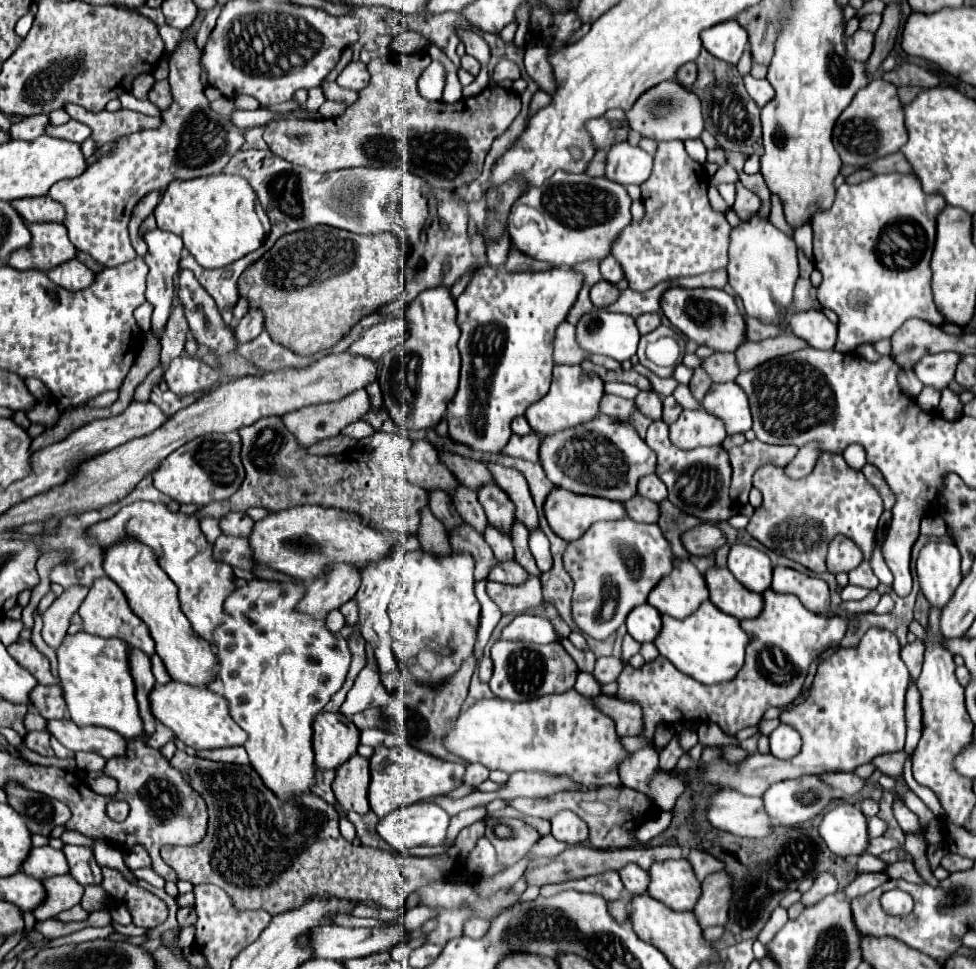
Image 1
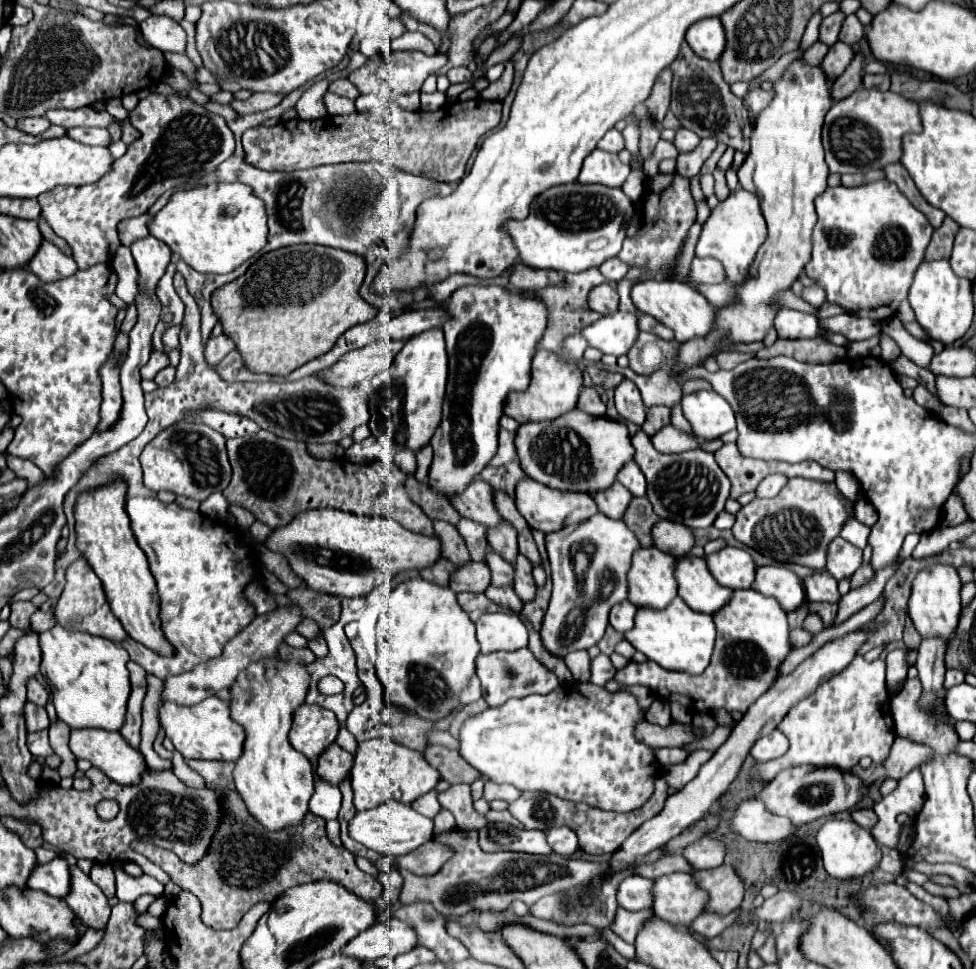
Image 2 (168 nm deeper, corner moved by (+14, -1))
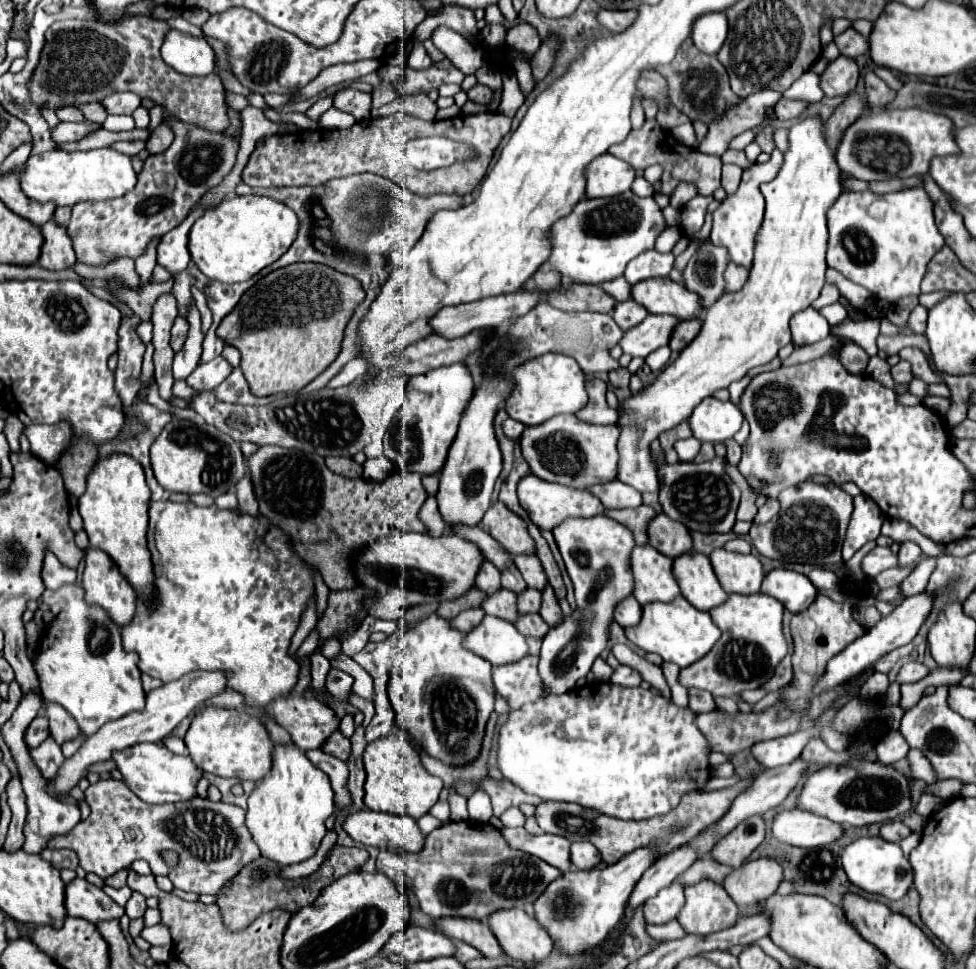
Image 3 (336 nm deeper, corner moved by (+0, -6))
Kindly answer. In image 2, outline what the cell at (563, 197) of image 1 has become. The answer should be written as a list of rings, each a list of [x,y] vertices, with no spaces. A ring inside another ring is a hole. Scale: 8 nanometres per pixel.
[[[574,181],[538,195],[530,207],[530,215],[522,221],[508,221],[506,231],[520,251],[520,261],[528,267],[580,273],[600,267],[606,259],[620,253],[630,211],[632,201],[622,189],[582,185]]]

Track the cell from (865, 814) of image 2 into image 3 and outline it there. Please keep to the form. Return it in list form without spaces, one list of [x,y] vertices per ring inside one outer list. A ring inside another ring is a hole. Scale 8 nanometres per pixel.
[[[892,820],[892,822],[886,822],[882,824],[880,828],[880,836],[888,842],[900,842],[900,838],[908,836],[910,834],[910,828],[904,826],[900,820]]]

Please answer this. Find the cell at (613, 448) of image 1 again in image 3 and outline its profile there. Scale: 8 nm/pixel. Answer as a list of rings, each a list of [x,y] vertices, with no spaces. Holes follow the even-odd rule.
[[[574,414],[554,416],[546,424],[526,428],[520,438],[520,448],[530,464],[532,474],[546,482],[556,482],[568,488],[588,490],[596,484],[608,484],[618,478],[618,436],[620,428],[594,426],[578,420]]]

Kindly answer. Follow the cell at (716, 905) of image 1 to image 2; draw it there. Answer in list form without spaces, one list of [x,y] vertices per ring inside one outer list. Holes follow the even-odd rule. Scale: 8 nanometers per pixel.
[[[720,865],[718,869],[704,869],[694,873],[696,883],[710,893],[708,911],[730,913],[744,899],[744,883],[732,865]]]

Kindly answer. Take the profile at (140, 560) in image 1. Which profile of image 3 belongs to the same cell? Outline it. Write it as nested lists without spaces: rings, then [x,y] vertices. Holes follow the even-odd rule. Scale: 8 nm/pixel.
[[[112,454],[106,460],[98,460],[88,474],[86,492],[78,498],[78,510],[84,520],[84,530],[90,538],[90,546],[104,550],[112,556],[120,574],[134,588],[138,600],[154,610],[158,606],[156,576],[152,568],[152,556],[148,550],[148,502],[150,488],[144,478],[144,470],[130,456]]]

